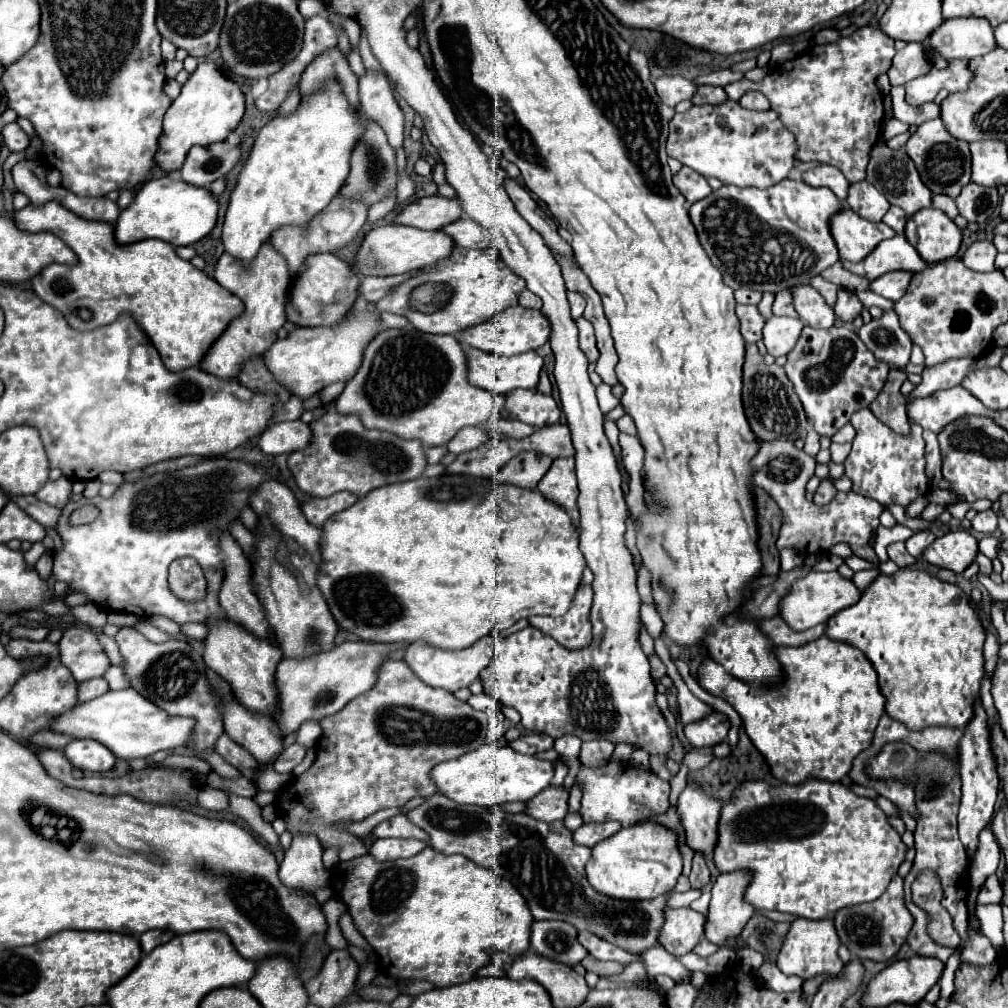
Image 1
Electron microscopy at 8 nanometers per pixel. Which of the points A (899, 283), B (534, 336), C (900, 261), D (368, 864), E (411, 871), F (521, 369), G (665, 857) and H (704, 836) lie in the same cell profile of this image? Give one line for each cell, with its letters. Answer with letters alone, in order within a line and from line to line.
A
B
C
D E
F
G
H

